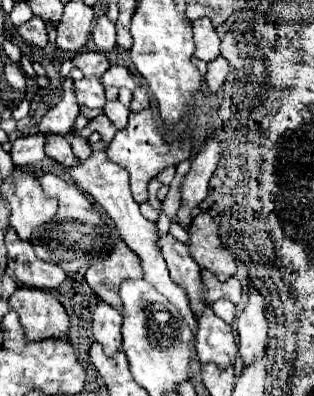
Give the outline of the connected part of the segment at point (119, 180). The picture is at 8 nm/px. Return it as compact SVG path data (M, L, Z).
M94 150L85 162L77 164L73 168L73 178L71 178L83 192L89 192L97 204L103 206L103 210L111 216L111 220L115 222L123 242L139 256L141 260L141 268L143 268L143 280L151 282L161 294L165 294L181 312L181 316L185 318L185 322L189 324L191 332L197 334L197 328L199 328L199 320L195 316L195 312L191 310L191 304L189 304L189 296L187 292L177 284L173 282L173 278L169 276L167 272L167 266L165 266L165 260L163 260L163 254L159 252L157 244L155 244L155 224L151 224L149 220L143 218L143 214L139 212L139 204L133 200L131 196L131 190L129 190L129 176L127 176L127 170L121 168L119 164L113 164L105 151Z

